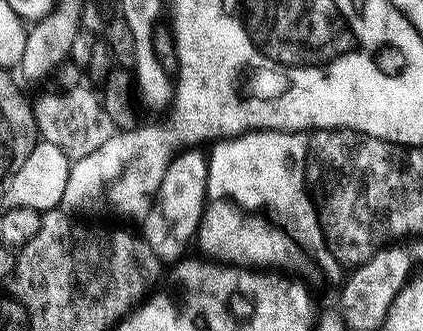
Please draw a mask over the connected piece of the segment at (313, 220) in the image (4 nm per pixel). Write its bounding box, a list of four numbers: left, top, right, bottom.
[206,131,324,241]

